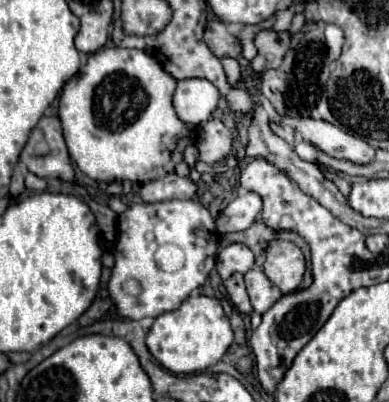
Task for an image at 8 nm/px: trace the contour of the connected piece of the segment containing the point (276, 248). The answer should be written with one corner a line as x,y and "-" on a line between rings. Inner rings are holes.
272,240
266,248
264,274
272,284
276,284
282,294
290,294
298,290
306,268
304,254
290,240

